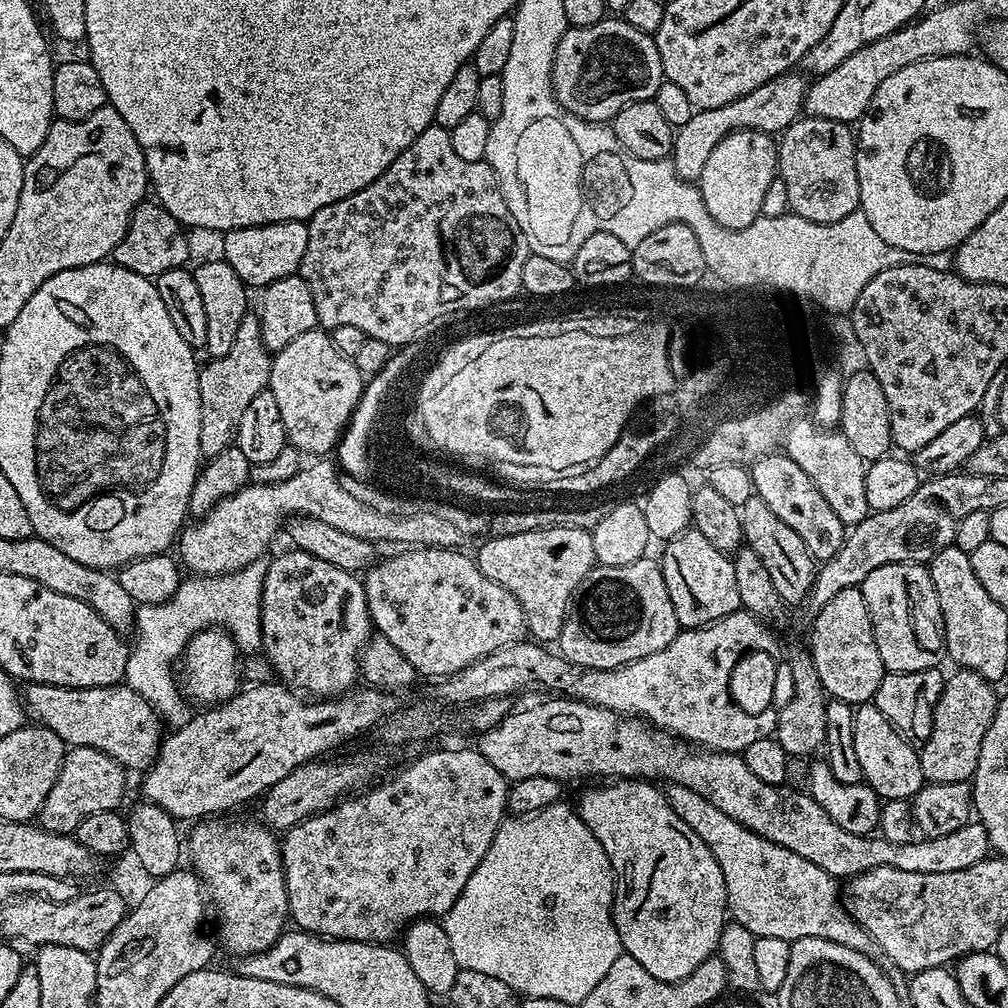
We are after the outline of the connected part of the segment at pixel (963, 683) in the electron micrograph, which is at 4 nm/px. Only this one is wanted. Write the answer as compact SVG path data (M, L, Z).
M956 670L944 681L944 689L936 703L930 738L919 749L922 774L929 784L971 781L978 766L978 750L982 750L982 738L994 718L998 692L989 681L977 672Z

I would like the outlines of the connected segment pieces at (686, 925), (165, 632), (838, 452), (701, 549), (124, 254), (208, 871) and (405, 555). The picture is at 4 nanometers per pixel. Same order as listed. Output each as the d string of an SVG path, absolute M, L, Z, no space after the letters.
M616 778L611 782L601 784L604 784L601 788L586 789L581 794L580 801L575 801L574 807L582 818L582 822L586 822L590 834L594 834L594 838L598 838L598 842L602 842L602 850L606 850L606 858L610 858L612 875L616 877L616 893L612 896L612 921L618 930L620 947L627 956L634 958L634 962L638 962L647 972L654 974L654 978L667 984L679 984L690 974L694 974L694 970L698 970L698 966L702 966L702 962L711 958L720 947L720 935L724 929L726 917L729 915L726 882L722 878L722 870L718 866L714 854L710 854L706 842L702 842L702 838L698 838L698 834L694 834L694 830L690 830L690 826L686 826L686 822L682 822L682 818L678 818L678 814L674 814L667 795L661 789L659 792L656 789L659 787L655 783L643 778Z
M259 559L253 562L253 564L248 564L242 570L238 570L237 572L228 572L224 576L198 576L195 574L189 575L187 578L181 579L180 585L178 586L178 590L175 594L169 598L166 602L162 602L161 604L142 604L137 607L136 610L136 622L134 625L134 637L136 636L136 644L134 640L134 645L131 647L131 650L128 653L128 674L126 677L126 683L128 687L133 688L138 694L142 694L142 698L146 698L146 702L150 702L152 704L152 709L155 710L156 715L160 717L161 721L165 725L169 724L169 729L175 730L177 728L181 728L182 726L186 726L186 722L190 722L194 715L193 709L188 709L189 701L187 699L184 700L158 700L159 696L163 694L164 691L168 688L168 667L171 666L172 663L177 663L178 657L181 653L184 652L187 644L190 642L195 635L198 635L200 631L206 631L210 628L223 629L232 637L234 643L236 643L237 647L240 650L246 650L246 648L256 648L259 649L261 645L264 643L264 638L262 636L262 626L260 625L260 607L262 606L262 592L264 590L264 576L268 573L268 564L265 563L263 559Z
M797 418L788 426L782 437L783 451L806 474L810 474L810 482L818 486L822 498L830 502L830 510L838 514L838 518L846 526L862 522L870 511L866 502L866 462L858 456L840 430L829 430L820 427L811 419Z
M695 530L683 532L680 536L667 541L663 545L664 553L658 556L662 578L666 578L666 590L670 590L670 602L674 602L674 614L678 618L681 629L705 628L707 624L718 622L730 614L741 611L738 581L734 578L732 556L718 550L702 533Z
M146 198L134 210L122 242L118 242L112 251L111 263L149 278L158 277L166 270L185 267L189 263L187 234L185 225L179 224L174 214L167 212L155 199Z
M208 818L199 821L190 834L193 869L206 885L209 901L218 910L218 932L223 946L234 956L260 953L276 944L289 921L288 891L285 888L283 847L279 837L267 825L252 820Z
M412 546L397 552L400 552L397 556L385 560L383 557L363 573L366 600L373 629L393 643L421 677L453 676L458 670L486 658L486 654L494 654L494 650L525 639L524 611L518 606L518 598L498 586L498 582L490 582L475 559L469 553L467 556L467 551Z

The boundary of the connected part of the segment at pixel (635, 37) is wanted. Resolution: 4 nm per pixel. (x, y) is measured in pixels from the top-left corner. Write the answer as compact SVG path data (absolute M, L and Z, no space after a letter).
M605 18L585 28L569 27L558 42L552 63L556 101L591 124L611 122L630 102L653 99L663 81L662 58L658 58L655 39L634 30L622 18Z

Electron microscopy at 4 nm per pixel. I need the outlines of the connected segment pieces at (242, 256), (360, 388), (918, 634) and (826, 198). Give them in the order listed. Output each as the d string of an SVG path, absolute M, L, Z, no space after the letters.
M287 220L277 224L255 224L249 228L235 228L232 232L223 233L224 252L222 252L222 258L227 264L234 266L238 278L242 278L242 282L247 284L249 289L263 290L266 285L278 278L295 276L299 273L302 254L306 254L307 237L308 226L303 220Z
M317 330L301 334L290 342L282 351L272 357L272 373L268 388L278 402L278 411L282 413L282 422L286 426L288 443L300 452L309 452L312 458L324 458L337 447L341 433L347 427L355 408L359 404L360 396L364 392L365 377L356 368L355 359L344 356L334 346L331 335L327 331Z
M887 564L873 570L859 587L870 610L874 642L890 672L913 672L935 668L946 656L944 623L938 606L938 590L922 564Z
M801 115L778 140L778 176L786 182L789 209L810 222L829 224L854 214L860 207L860 187L856 169L856 137L849 125L817 116Z

